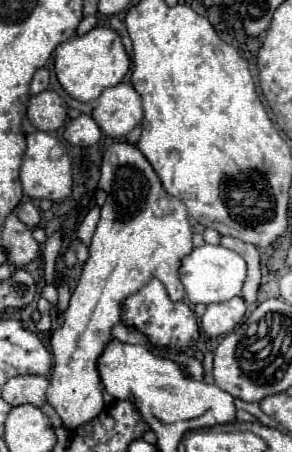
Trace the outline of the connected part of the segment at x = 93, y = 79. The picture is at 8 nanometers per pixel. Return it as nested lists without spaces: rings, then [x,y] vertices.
[[[96,26],[84,36],[70,38],[56,48],[54,70],[60,86],[78,102],[94,102],[104,88],[120,84],[130,68],[130,58],[122,46],[118,32],[106,26]]]

